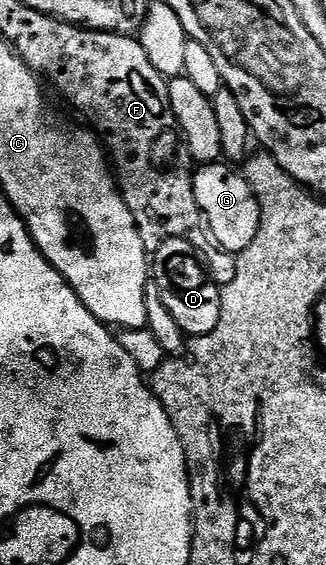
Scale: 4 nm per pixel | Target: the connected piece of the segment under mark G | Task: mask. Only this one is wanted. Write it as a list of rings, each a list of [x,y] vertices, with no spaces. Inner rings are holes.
[[[224,162],[206,164],[195,169],[192,177],[194,198],[200,207],[201,217],[212,236],[231,254],[239,254],[254,242],[260,229],[260,207],[243,171],[234,169]]]

